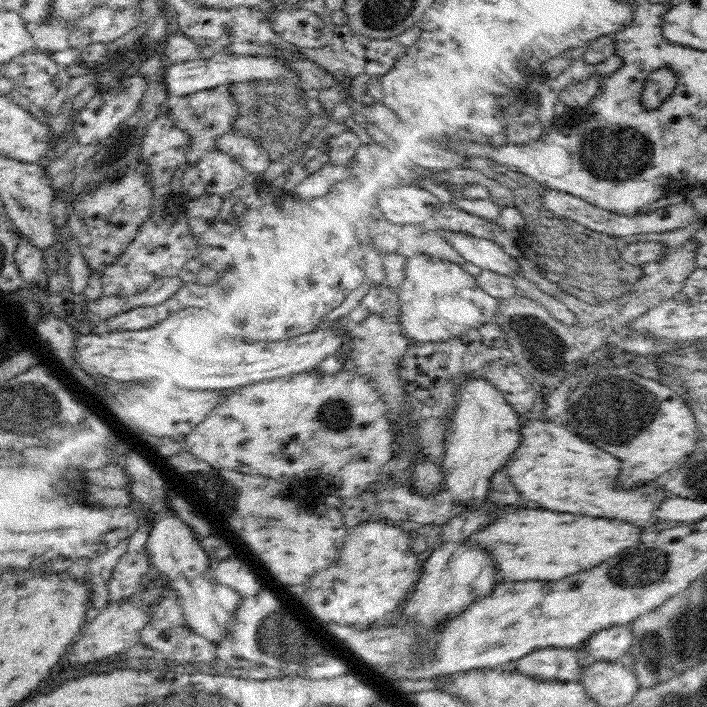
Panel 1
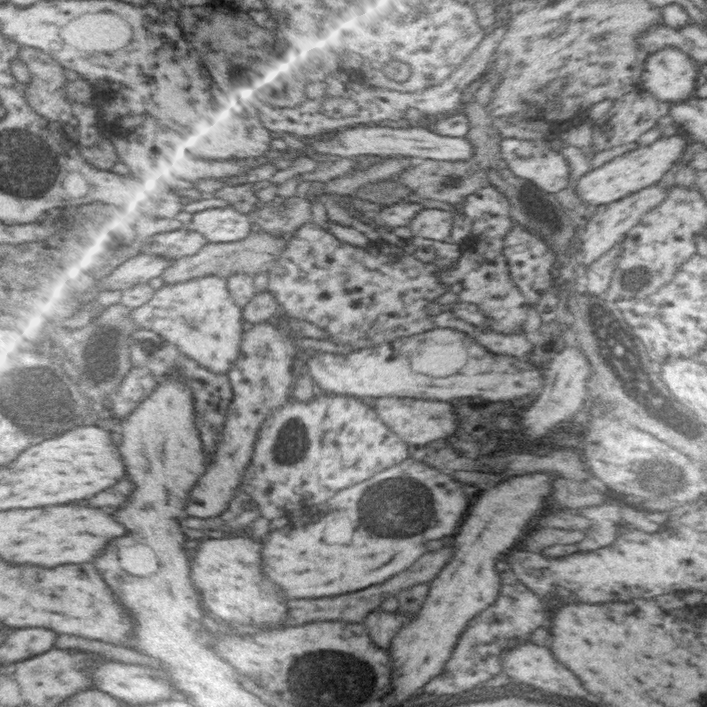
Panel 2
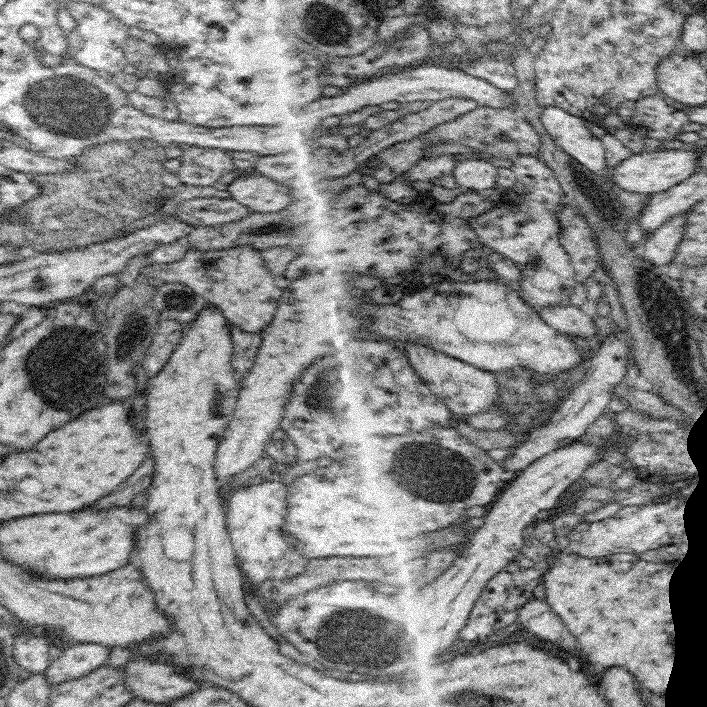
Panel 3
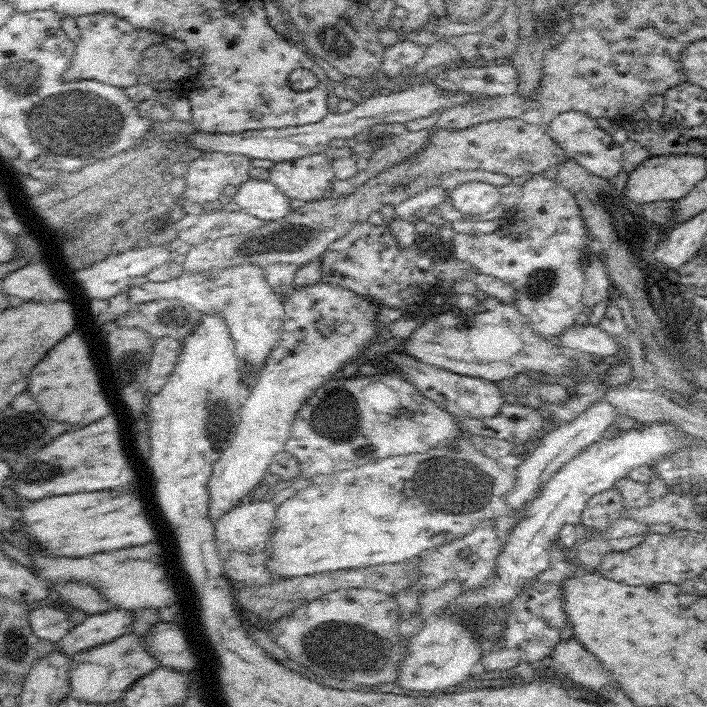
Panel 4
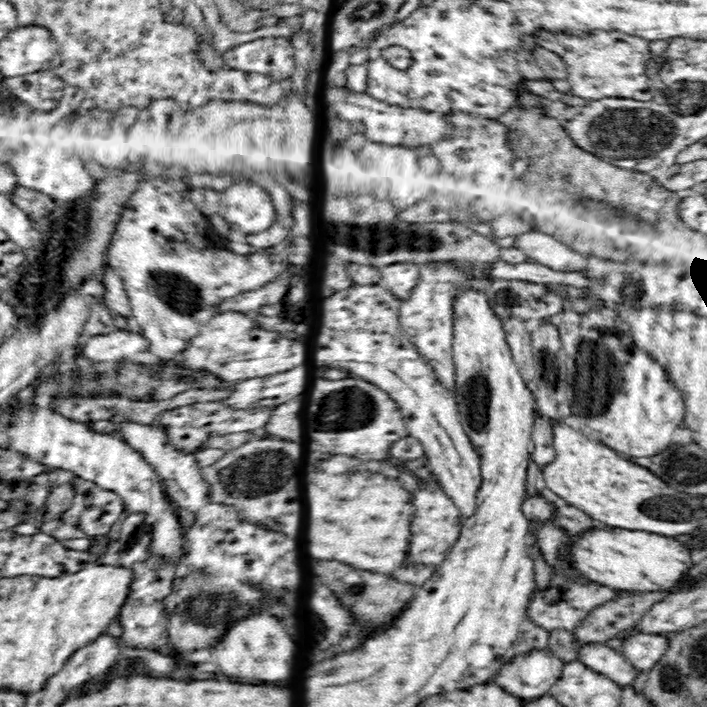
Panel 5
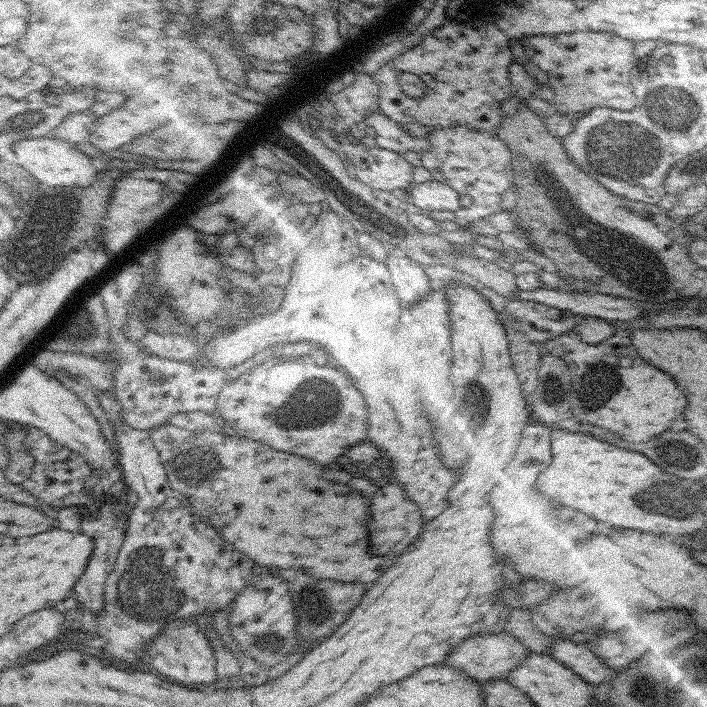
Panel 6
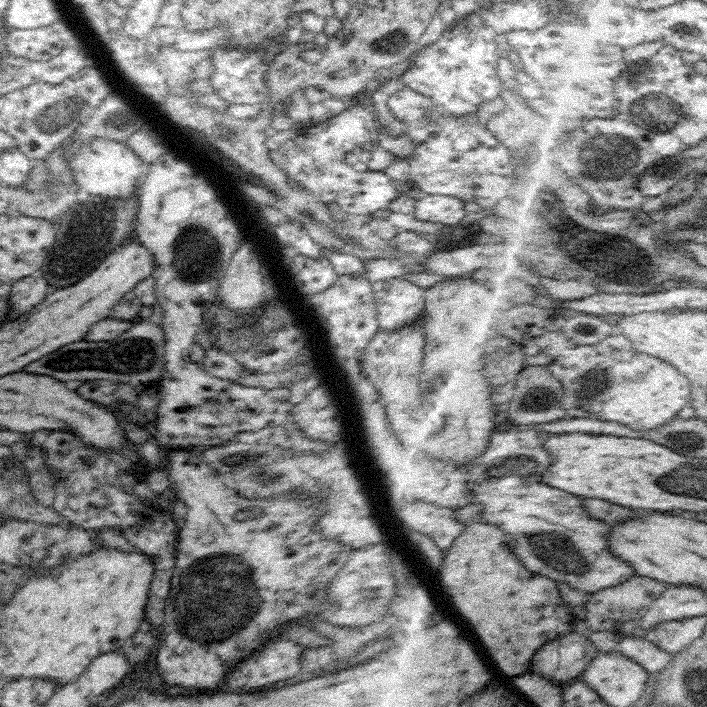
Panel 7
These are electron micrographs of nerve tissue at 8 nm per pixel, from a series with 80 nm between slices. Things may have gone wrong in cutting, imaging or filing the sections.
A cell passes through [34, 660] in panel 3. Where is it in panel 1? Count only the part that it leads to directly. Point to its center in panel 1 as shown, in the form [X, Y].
[611, 643]

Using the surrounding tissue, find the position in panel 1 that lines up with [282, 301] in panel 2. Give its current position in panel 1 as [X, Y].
[352, 287]

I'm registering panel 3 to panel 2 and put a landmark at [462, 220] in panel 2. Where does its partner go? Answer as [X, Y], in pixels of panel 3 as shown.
[506, 175]

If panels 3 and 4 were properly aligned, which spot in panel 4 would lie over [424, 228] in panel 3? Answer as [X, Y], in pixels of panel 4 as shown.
[423, 262]

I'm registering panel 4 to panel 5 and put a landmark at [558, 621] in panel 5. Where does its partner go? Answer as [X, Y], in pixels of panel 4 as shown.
[147, 595]

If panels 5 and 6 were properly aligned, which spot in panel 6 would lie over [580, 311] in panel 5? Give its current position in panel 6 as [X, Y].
[594, 336]

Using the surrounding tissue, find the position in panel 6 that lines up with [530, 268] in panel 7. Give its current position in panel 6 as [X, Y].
[539, 258]

